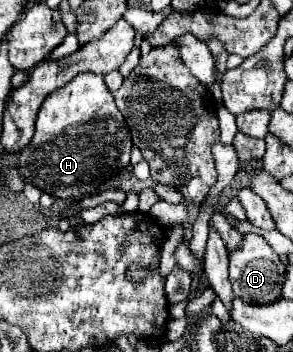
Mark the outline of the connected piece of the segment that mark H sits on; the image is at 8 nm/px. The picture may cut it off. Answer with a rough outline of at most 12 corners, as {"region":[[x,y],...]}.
{"region":[[78,74],[40,106],[24,182],[62,200],[130,164],[104,76]]}

